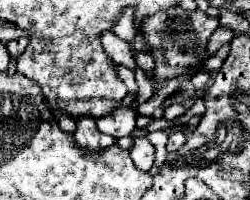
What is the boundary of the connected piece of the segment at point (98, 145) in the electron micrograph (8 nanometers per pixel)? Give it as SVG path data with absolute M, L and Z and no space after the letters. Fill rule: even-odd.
M75 118L77 130L75 130L75 142L89 150L103 150L111 144L115 144L115 138L109 138L109 134L103 134L97 130L93 118Z

